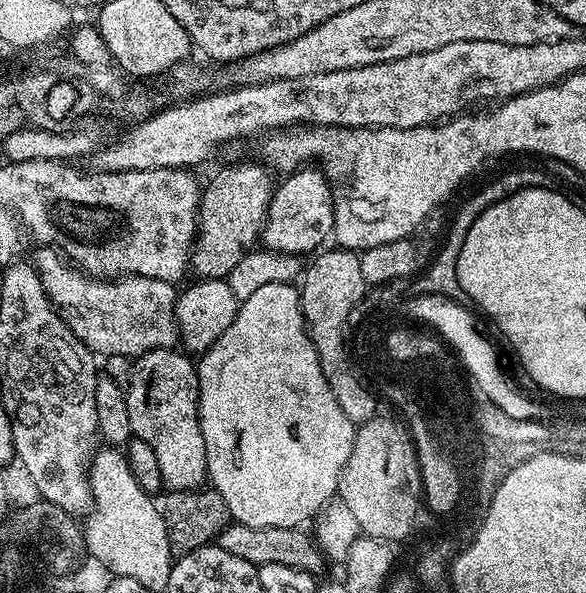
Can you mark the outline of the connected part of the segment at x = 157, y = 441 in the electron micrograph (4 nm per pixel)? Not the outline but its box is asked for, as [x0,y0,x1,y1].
[126,348,208,490]

